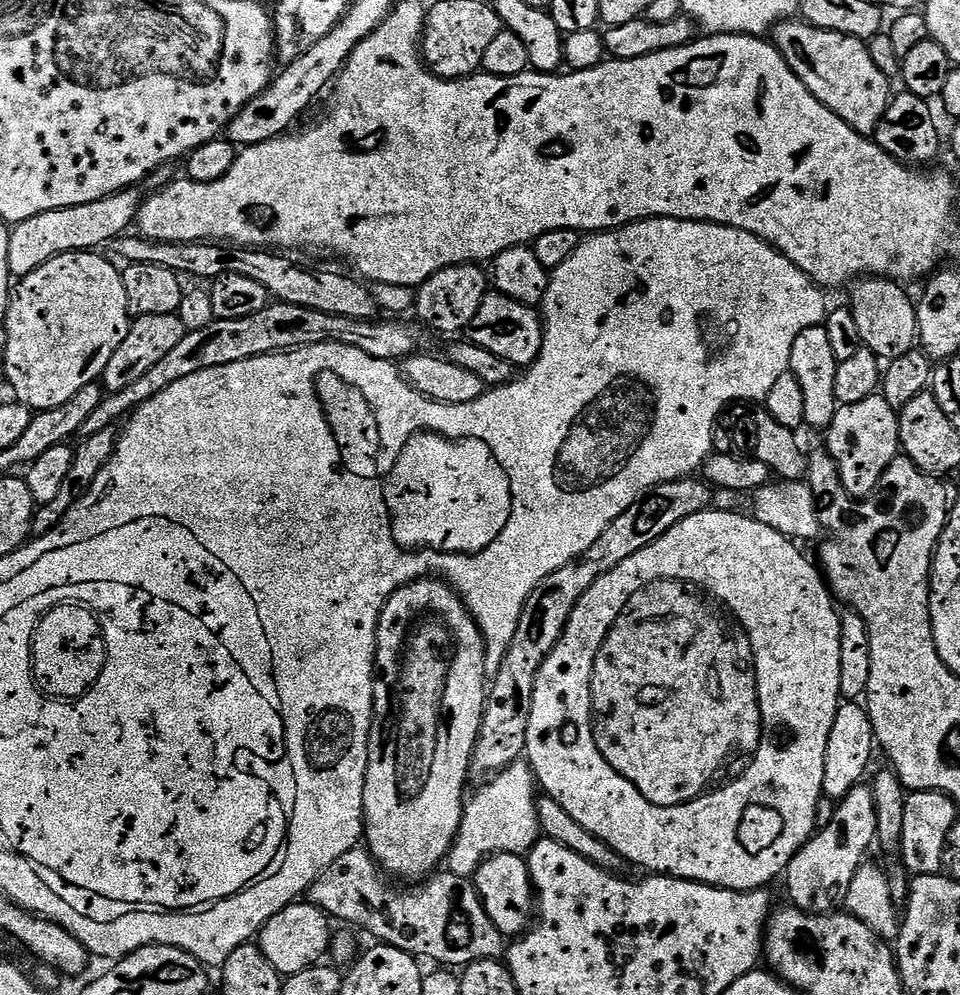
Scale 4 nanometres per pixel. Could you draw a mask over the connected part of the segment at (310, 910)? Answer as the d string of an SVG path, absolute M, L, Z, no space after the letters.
M297 902L286 906L286 910L274 914L274 918L264 924L258 945L274 970L287 978L307 968L315 968L329 955L334 939L332 927L333 921L321 908L307 902Z

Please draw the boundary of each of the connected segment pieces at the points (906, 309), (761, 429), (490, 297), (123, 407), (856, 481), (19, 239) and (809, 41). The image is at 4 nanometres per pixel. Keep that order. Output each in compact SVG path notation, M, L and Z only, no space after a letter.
M883 276L860 278L851 285L850 307L854 322L858 326L860 343L870 349L881 361L902 358L902 354L913 351L918 344L918 318L916 300L908 297L903 283Z
M737 402L724 409L716 417L712 427L712 451L727 456L749 456L766 462L773 473L788 473L793 480L804 480L808 472L808 456L800 449L796 441L797 433L791 428L782 426L768 413L767 407L756 402Z
M492 290L482 298L482 306L478 306L478 314L474 314L466 336L472 343L482 346L482 350L498 354L498 358L510 362L513 366L527 366L536 361L542 350L544 321L533 305L523 304L506 294Z
M279 302L269 303L267 308L258 310L258 314L249 314L246 318L226 318L225 320L215 320L206 326L206 330L194 330L185 332L182 342L166 354L151 370L146 370L142 378L135 382L130 382L130 386L123 387L117 392L108 392L104 401L82 422L78 436L80 440L90 438L90 434L98 434L98 430L106 430L113 427L117 422L123 421L125 417L136 411L138 406L145 404L154 394L162 394L166 386L174 386L178 378L190 378L190 374L198 374L198 370L206 370L214 366L230 366L230 362L242 362L250 358L259 356L268 356L272 352L293 352L296 348L305 348L306 346L318 346L319 344L341 344L342 346L354 346L354 350L362 350L362 354L370 354L370 358L379 360L391 360L393 362L403 362L410 356L423 353L428 344L429 333L425 331L419 323L399 324L396 320L383 320L377 318L374 320L359 320L358 318L342 318L334 314L322 314L322 310L310 310L306 306L294 306L293 304L281 304Z
M877 394L862 398L862 402L841 404L834 414L834 422L826 430L828 452L840 471L843 491L853 498L868 498L879 489L880 479L901 451L900 417L897 409Z
M133 186L123 188L120 192L98 202L86 202L82 206L70 206L62 210L50 210L26 222L15 225L10 231L10 270L13 277L23 278L38 270L55 256L67 252L87 252L103 249L103 244L111 245L137 223L142 203L141 189Z
M789 18L776 25L774 43L782 54L782 58L786 58L788 70L796 75L797 80L804 83L804 87L810 90L810 94L814 94L814 98L821 100L830 111L838 114L838 118L846 121L860 135L871 137L875 133L878 122L882 122L882 118L886 114L886 106L890 99L890 91L888 92L890 78L886 74L882 74L882 70L878 70L878 66L874 66L865 41L853 36L843 36L830 30L814 28L800 18Z

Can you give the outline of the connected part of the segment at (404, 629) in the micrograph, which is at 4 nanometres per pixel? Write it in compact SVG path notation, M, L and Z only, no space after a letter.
M440 578L415 580L413 584L407 584L399 588L386 602L376 631L374 715L372 718L372 733L368 739L368 765L366 766L366 782L364 783L363 839L366 841L366 847L376 863L389 877L400 882L420 882L433 875L447 861L456 837L460 835L460 823L464 817L466 803L464 787L470 784L472 755L474 754L476 740L480 737L485 699L484 635L480 632L479 626L476 625L475 618L468 613L468 608L464 601L460 599L456 589Z

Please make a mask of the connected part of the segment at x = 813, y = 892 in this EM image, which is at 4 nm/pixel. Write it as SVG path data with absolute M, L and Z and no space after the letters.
M862 782L850 794L837 803L834 819L830 826L819 829L812 839L807 840L794 854L788 864L788 896L793 905L804 912L833 911L834 906L843 905L852 881L854 866L865 863L868 847L877 843L878 814L871 787Z

